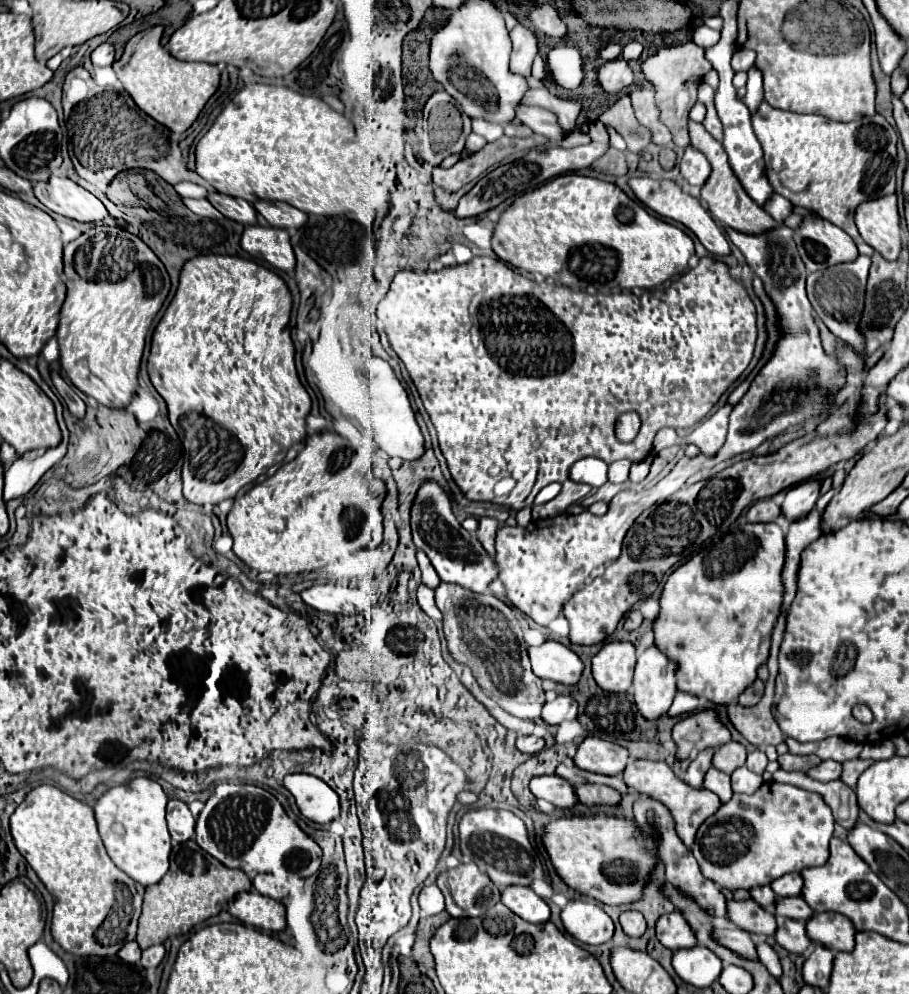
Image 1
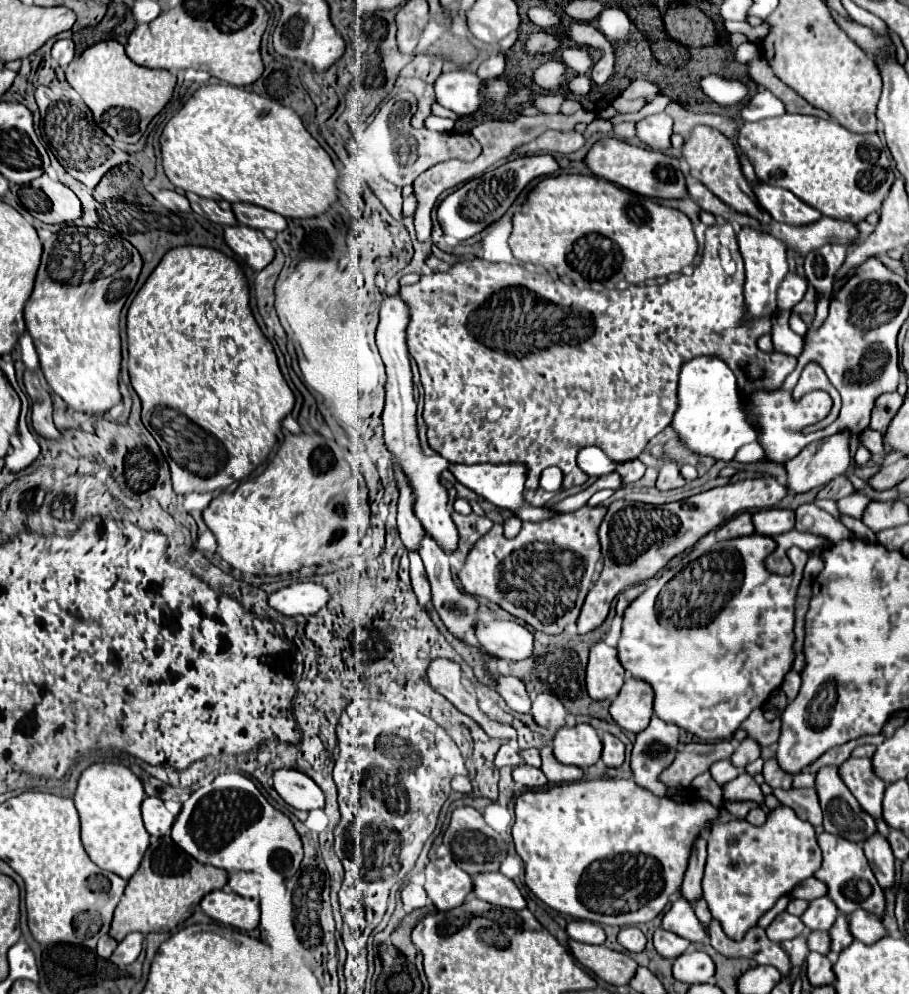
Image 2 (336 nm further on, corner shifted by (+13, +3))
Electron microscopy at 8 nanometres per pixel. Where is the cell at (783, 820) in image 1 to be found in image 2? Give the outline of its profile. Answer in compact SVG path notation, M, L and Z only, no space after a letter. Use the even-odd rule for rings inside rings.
M777 806L769 810L765 824L753 826L747 820L731 820L725 824L713 824L707 840L707 864L703 876L703 898L715 920L721 922L727 936L741 940L745 928L757 924L759 916L765 914L779 896L789 894L801 880L809 878L821 866L821 848L815 840L815 830L807 820L801 820L793 808Z

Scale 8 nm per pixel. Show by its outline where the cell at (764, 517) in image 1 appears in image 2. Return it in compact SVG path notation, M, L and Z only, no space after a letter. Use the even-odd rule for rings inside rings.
M741 512L717 528L717 540L729 540L737 536L749 536L755 532L749 512Z

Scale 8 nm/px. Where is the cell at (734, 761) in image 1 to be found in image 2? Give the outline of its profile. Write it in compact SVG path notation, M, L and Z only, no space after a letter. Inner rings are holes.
M745 738L743 742L739 742L729 760L735 764L735 768L743 770L747 764L751 764L757 758L759 758L759 744L753 738Z

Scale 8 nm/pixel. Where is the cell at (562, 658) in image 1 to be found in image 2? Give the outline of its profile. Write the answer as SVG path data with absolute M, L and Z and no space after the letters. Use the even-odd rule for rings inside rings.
M477 622L479 648L503 660L527 660L533 656L533 634L517 622Z

